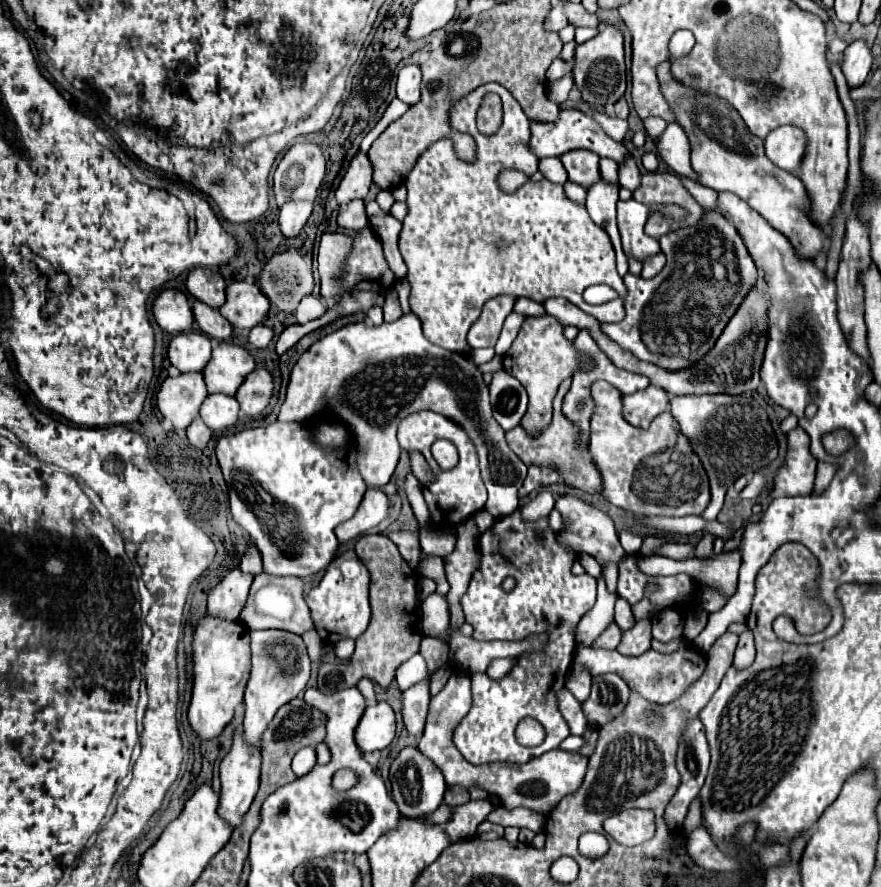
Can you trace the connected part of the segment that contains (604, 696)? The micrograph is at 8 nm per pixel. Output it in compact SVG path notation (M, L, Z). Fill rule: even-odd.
M615 673L593 675L591 695L581 703L583 715L595 727L607 723L609 719L621 715L629 701L629 687Z

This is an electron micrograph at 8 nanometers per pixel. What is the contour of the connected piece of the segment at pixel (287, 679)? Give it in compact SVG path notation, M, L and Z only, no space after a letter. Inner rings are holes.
M251 631L251 653L253 669L245 689L245 739L255 747L261 747L261 733L267 729L267 723L275 717L275 711L297 697L309 681L309 655L303 639L287 631Z

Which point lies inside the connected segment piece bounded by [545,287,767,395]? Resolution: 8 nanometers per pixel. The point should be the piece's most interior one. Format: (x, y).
(732, 367)

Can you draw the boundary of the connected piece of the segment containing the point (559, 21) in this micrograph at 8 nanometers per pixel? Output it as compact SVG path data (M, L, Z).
M557 1L553 5L553 9L549 11L549 15L545 17L545 27L547 27L547 31L555 31L557 33L565 25L567 25L567 17L563 13L563 1Z

